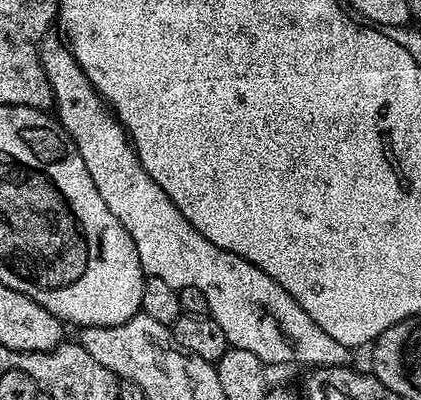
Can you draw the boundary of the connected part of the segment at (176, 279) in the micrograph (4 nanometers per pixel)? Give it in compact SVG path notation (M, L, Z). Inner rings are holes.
M57 33L44 35L42 43L38 45L38 55L48 76L48 84L52 84L53 109L58 110L56 121L69 134L74 147L80 152L84 168L88 168L88 176L92 176L92 184L96 184L96 192L100 192L104 204L108 204L108 212L112 212L112 216L116 216L116 220L124 224L128 236L132 236L136 252L140 256L143 275L165 280L177 291L189 286L200 288L200 292L204 292L208 300L210 317L216 320L216 324L220 324L220 328L224 328L227 343L233 349L260 356L262 362L303 362L303 367L313 368L345 366L351 361L351 347L332 340L332 336L328 336L328 332L324 332L324 328L320 328L320 324L316 324L316 320L312 320L312 316L308 316L308 312L304 312L304 308L300 308L300 304L296 304L296 300L292 300L292 296L288 296L288 292L284 292L284 288L280 288L280 284L272 280L272 276L256 268L256 264L212 244L201 232L192 228L192 224L188 224L188 220L179 212L176 204L172 204L164 188L160 188L160 184L156 184L156 180L152 180L148 172L144 172L134 147L130 145L126 129L114 117L114 111L102 101L88 76L84 76L80 64Z

